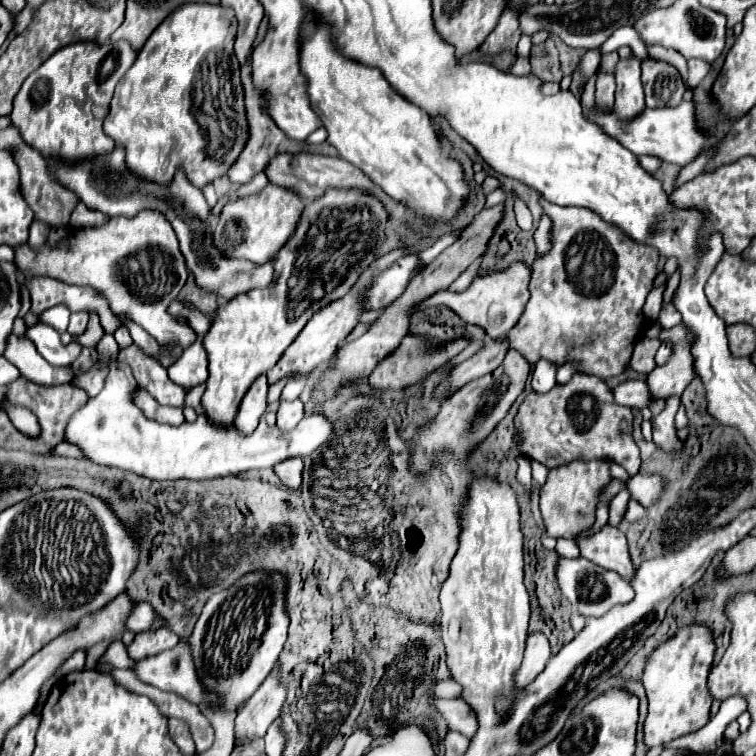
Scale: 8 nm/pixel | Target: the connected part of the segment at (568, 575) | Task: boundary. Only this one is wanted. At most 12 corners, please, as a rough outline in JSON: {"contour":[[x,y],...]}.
{"contour":[[561,557],[555,579],[583,617],[633,599],[623,577]]}

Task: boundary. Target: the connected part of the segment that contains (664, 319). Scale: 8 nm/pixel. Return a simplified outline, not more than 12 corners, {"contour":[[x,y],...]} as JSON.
{"contour":[[673,299],[660,311],[657,319],[662,329],[681,323]]}

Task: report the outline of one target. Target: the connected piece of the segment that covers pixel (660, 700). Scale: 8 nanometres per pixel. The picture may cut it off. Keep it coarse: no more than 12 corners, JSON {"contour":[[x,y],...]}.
{"contour":[[677,631],[649,657],[645,743],[701,729],[713,635]]}

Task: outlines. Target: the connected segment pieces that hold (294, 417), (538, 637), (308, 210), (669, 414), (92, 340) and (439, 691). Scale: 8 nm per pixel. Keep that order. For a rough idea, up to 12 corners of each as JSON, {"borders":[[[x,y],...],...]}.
{"borders":[[[281,401],[277,427],[293,431],[303,417],[303,403]],[[541,631],[527,637],[517,687],[529,685],[551,659],[551,643]],[[327,189],[273,283],[215,311],[201,407],[233,425],[251,383],[347,295],[387,211]],[[669,397],[653,419],[653,441],[665,451],[681,445],[673,423],[679,399]],[[91,311],[88,326],[77,342],[97,346],[104,334],[97,313]],[[453,679],[431,685],[435,697],[459,697],[461,687]]]}

